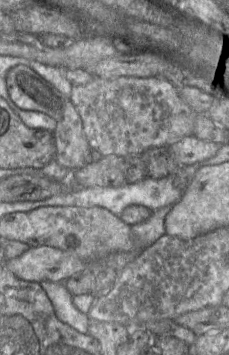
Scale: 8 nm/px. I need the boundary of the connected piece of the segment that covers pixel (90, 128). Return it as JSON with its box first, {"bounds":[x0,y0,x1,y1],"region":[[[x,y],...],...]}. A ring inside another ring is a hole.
{"bounds":[70,77,197,157],"region":[[[95,77],[85,85],[72,85],[70,100],[81,117],[90,148],[99,151],[103,157],[140,156],[151,147],[168,147],[194,132],[197,113],[181,98],[178,89],[163,77]]]}

